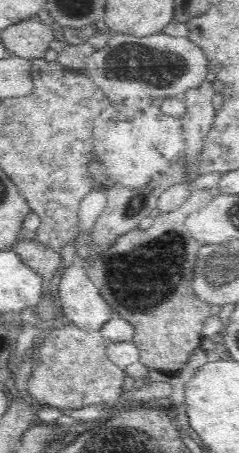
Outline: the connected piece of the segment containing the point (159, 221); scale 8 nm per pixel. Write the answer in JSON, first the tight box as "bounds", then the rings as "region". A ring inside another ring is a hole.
{"bounds":[75,183,219,378],"region":[[[192,183],[191,196],[183,206],[167,213],[157,213],[159,217],[153,217],[149,229],[135,229],[121,235],[121,239],[115,239],[113,247],[107,248],[107,253],[103,250],[103,253],[95,259],[89,250],[92,244],[89,233],[80,235],[75,243],[76,259],[80,260],[79,264],[100,291],[105,302],[115,311],[114,314],[128,321],[135,328],[131,341],[139,350],[140,362],[147,369],[161,371],[171,378],[181,373],[194,351],[200,349],[201,340],[204,339],[201,335],[203,322],[212,315],[210,305],[200,301],[193,290],[193,269],[202,245],[193,239],[185,228],[185,219],[193,212],[205,208],[217,195],[219,195],[217,189],[200,190],[198,185]]]}

